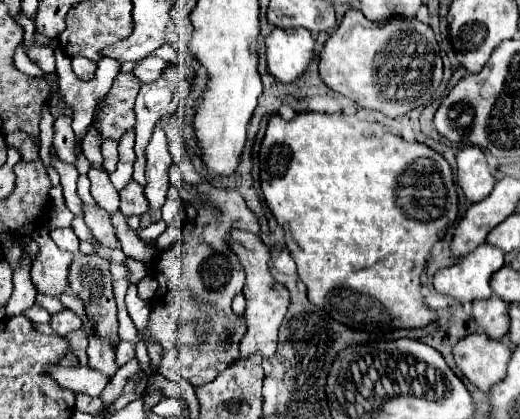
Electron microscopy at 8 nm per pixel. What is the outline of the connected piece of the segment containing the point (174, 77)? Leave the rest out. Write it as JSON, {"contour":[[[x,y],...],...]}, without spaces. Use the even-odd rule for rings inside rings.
{"contour":[[[174,64],[166,66],[162,70],[162,74],[152,82],[152,84],[144,84],[136,96],[134,102],[134,114],[136,114],[136,144],[134,144],[134,152],[136,152],[136,162],[134,165],[133,179],[144,186],[146,184],[146,146],[150,142],[150,136],[154,132],[156,122],[166,116],[168,112],[176,110],[176,96],[186,96],[190,90],[190,84],[186,80],[186,70],[176,70]]]}

